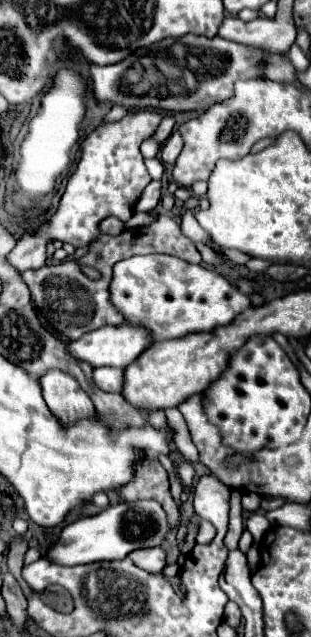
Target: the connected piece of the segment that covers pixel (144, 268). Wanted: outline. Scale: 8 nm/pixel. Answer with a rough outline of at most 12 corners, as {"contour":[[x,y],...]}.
{"contour":[[166,254],[118,262],[110,302],[152,342],[226,326],[250,298]]}

